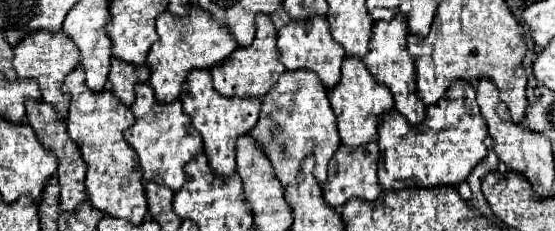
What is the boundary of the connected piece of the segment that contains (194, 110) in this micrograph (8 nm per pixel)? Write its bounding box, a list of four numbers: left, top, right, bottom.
[182,69,260,177]

